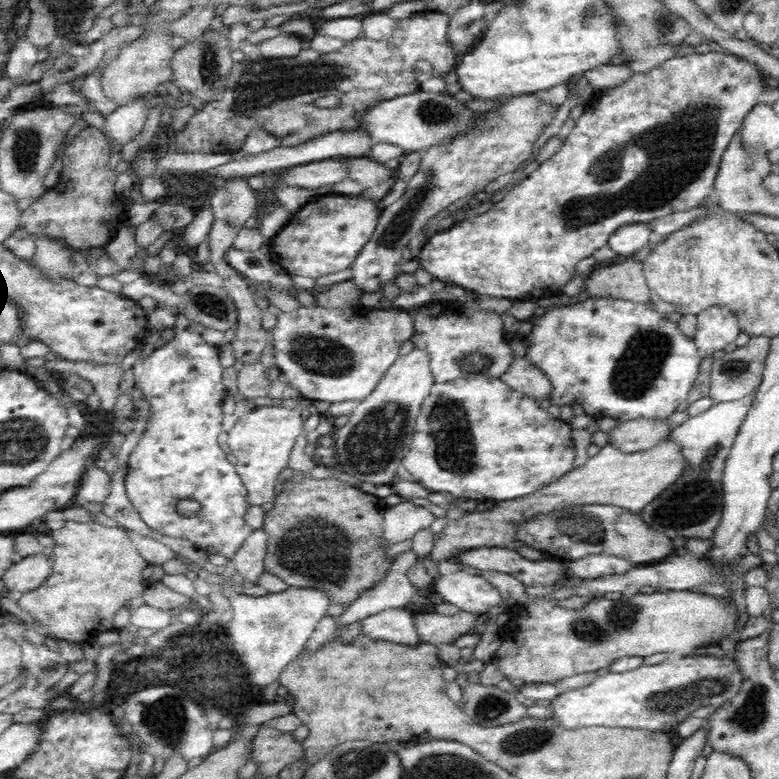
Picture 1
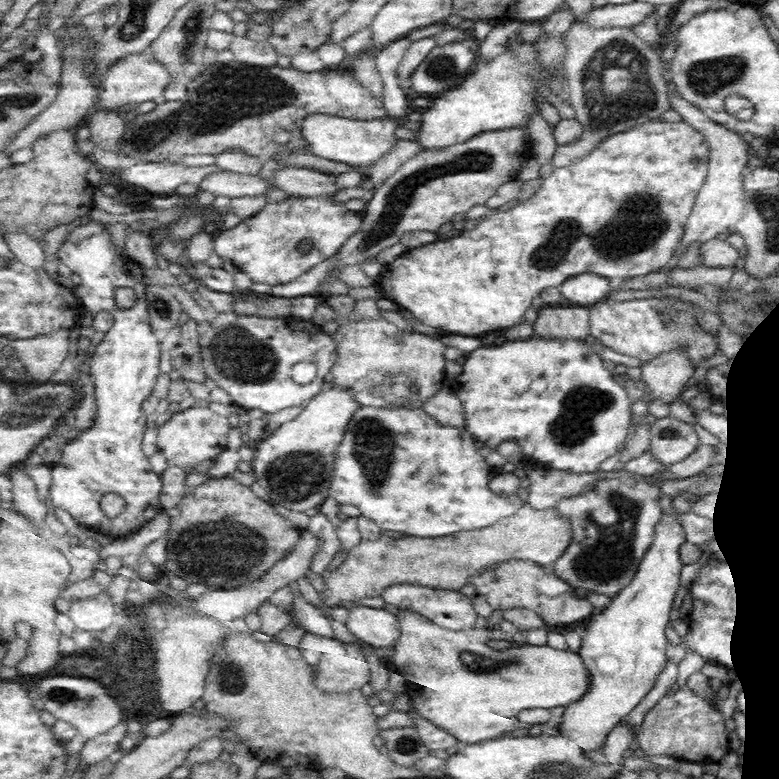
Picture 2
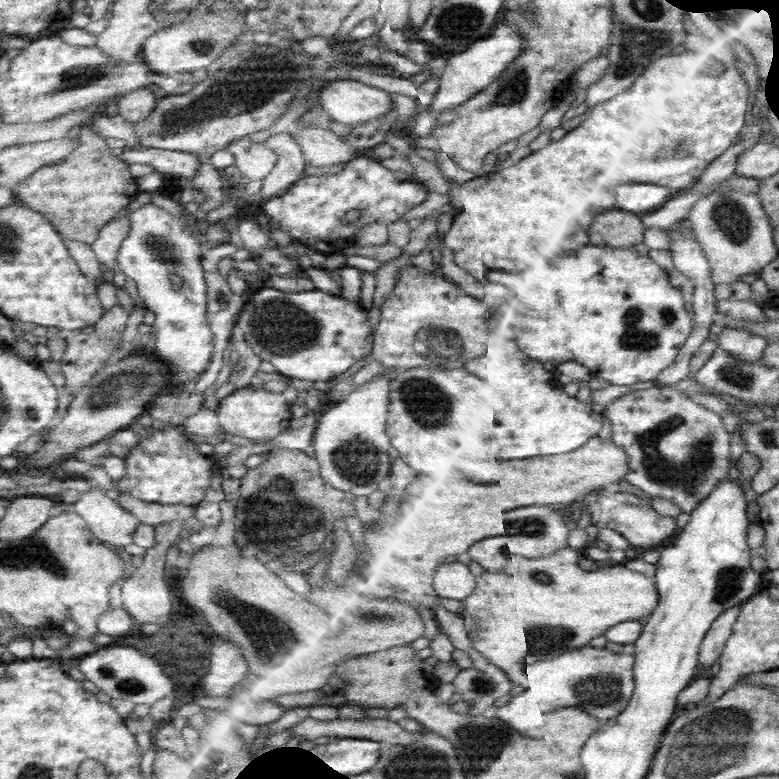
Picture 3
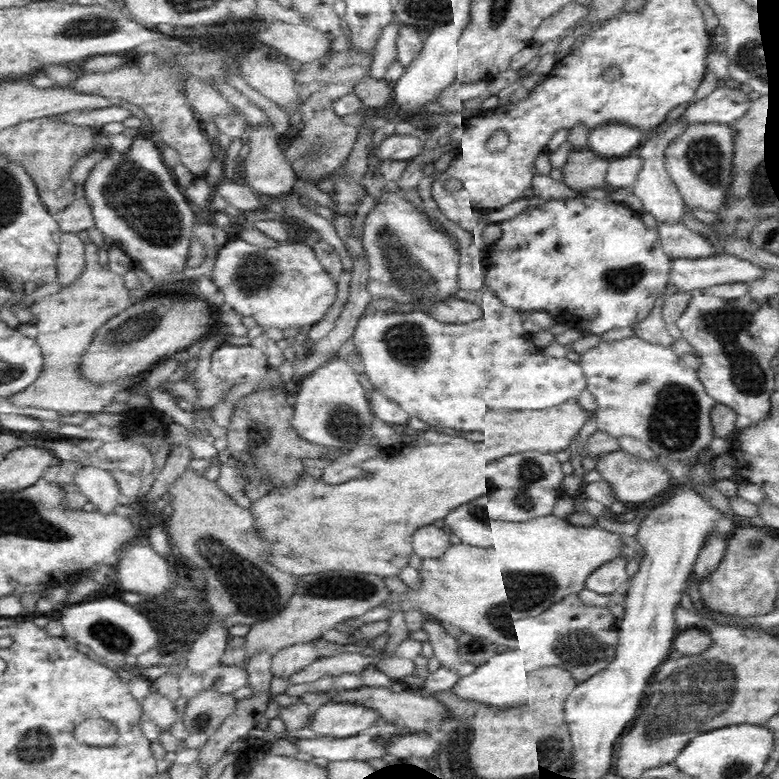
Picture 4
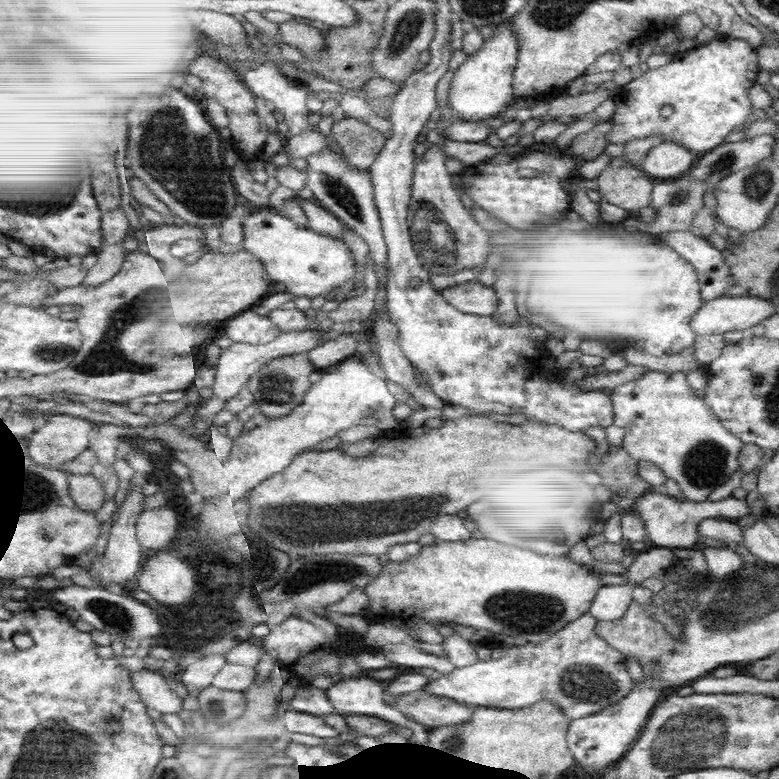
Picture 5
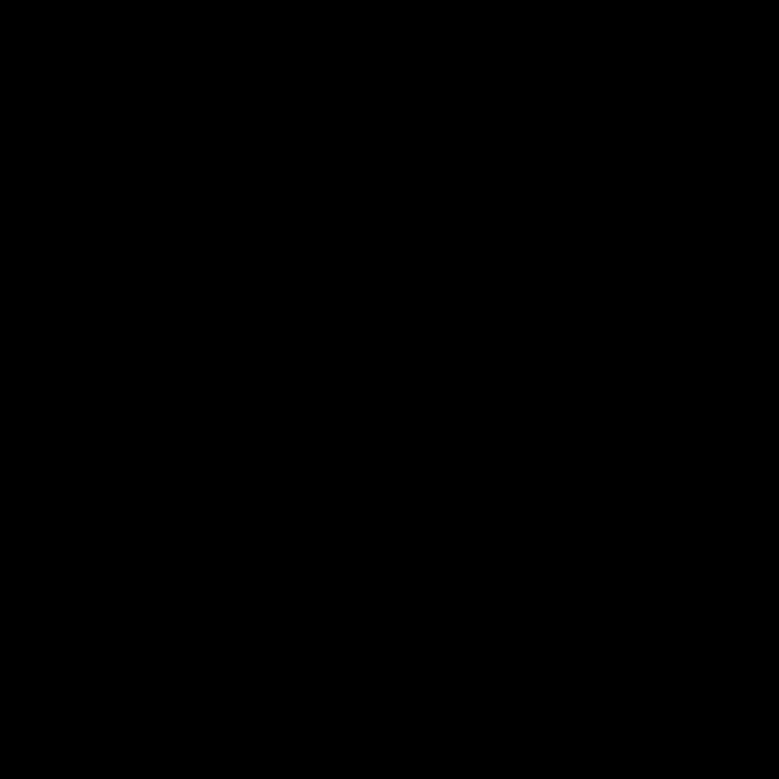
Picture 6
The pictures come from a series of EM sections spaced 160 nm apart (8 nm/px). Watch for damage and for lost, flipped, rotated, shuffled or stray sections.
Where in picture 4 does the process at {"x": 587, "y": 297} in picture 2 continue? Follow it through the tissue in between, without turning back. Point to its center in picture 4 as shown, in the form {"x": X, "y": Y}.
{"x": 608, "y": 140}

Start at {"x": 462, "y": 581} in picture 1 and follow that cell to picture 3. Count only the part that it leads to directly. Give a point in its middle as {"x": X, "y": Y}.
{"x": 454, "y": 581}

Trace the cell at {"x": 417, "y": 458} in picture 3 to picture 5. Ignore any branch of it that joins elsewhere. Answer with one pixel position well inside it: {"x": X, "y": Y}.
{"x": 474, "y": 361}

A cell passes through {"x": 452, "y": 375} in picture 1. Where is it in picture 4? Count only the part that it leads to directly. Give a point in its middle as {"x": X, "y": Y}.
{"x": 411, "y": 261}

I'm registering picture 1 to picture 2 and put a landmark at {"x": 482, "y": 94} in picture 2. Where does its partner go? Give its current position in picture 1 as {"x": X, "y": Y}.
{"x": 505, "y": 56}

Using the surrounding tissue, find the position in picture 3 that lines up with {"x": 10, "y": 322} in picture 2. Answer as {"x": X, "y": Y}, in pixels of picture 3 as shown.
{"x": 62, "y": 314}

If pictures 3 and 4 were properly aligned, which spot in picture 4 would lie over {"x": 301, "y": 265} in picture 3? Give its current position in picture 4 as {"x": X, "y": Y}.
{"x": 281, "y": 217}

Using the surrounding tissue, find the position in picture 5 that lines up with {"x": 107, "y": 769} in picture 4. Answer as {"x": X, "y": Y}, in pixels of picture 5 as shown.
{"x": 113, "y": 757}

